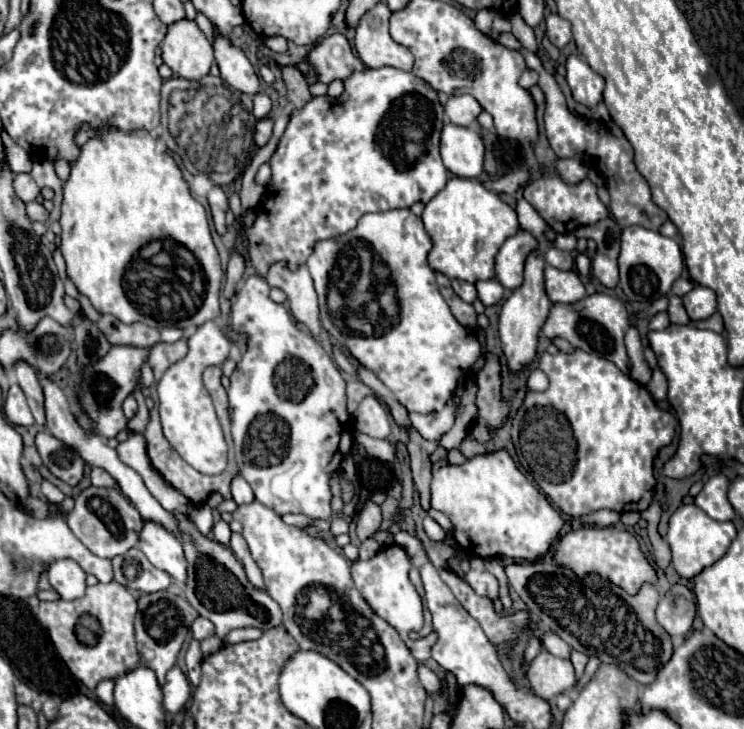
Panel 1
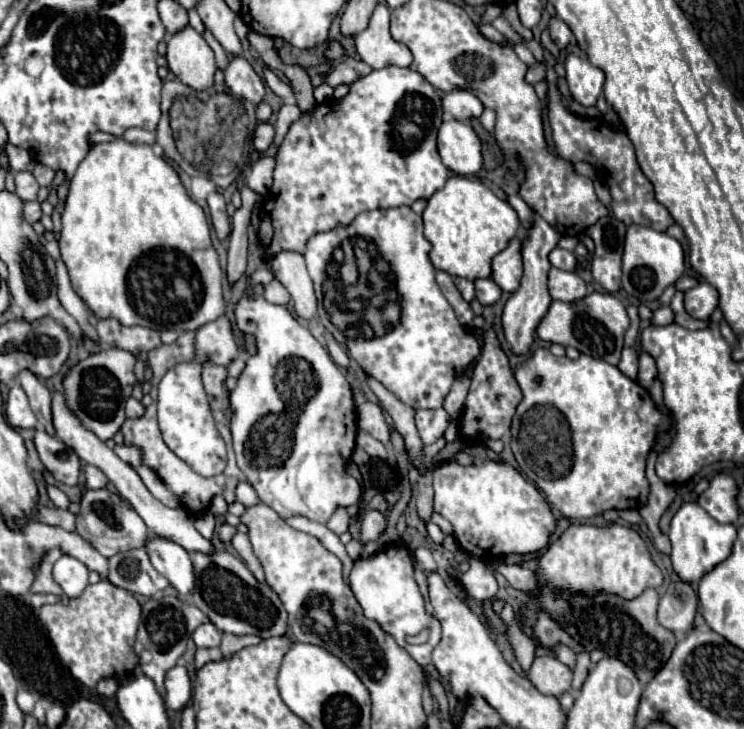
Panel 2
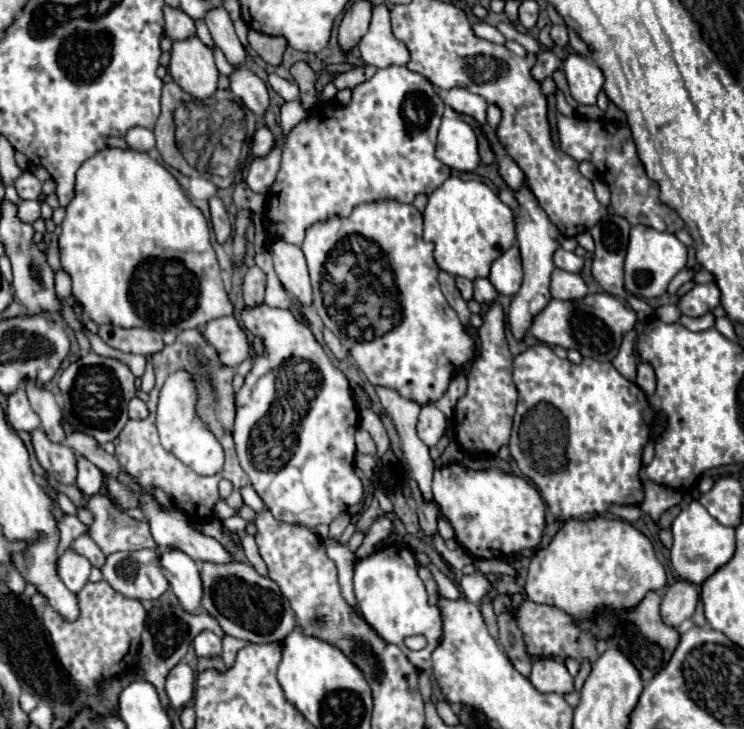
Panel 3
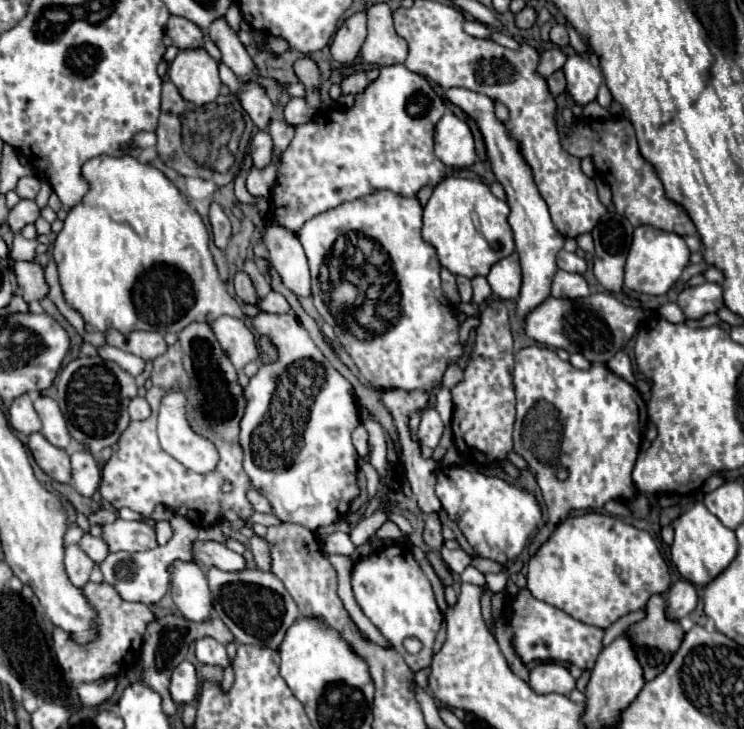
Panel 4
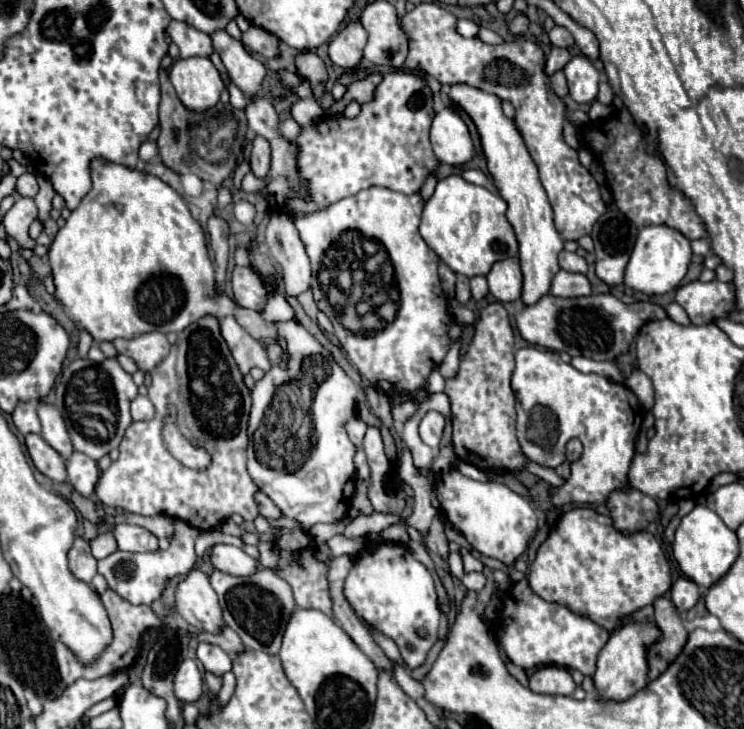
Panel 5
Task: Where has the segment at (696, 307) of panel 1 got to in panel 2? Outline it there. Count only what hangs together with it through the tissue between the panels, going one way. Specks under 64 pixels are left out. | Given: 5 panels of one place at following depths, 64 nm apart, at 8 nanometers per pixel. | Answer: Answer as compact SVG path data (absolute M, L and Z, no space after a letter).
M700 282L696 288L686 290L684 308L692 318L706 320L718 306L718 292L708 282Z

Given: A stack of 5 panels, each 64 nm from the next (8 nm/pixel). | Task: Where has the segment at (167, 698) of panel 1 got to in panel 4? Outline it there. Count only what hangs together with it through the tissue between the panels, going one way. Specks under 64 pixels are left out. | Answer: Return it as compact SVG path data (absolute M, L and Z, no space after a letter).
M184 660L182 664L176 666L174 674L172 674L172 684L170 684L170 694L174 698L176 704L190 704L196 696L198 696L198 676L196 676L196 668L192 662Z

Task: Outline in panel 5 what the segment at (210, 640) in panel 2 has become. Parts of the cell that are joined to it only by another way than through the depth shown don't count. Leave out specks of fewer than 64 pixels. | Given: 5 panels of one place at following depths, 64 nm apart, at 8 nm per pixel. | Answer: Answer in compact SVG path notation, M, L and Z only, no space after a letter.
M200 642L198 646L198 660L204 664L204 668L216 676L224 676L228 670L232 670L232 658L218 646Z

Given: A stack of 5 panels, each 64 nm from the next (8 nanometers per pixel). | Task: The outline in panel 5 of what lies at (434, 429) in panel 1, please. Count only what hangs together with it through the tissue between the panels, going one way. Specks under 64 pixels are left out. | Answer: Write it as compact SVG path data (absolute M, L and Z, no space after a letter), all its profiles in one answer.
M430 410L424 414L424 418L420 420L418 432L424 444L428 444L430 448L438 448L440 446L440 438L442 438L442 430L444 430L444 416L436 410Z

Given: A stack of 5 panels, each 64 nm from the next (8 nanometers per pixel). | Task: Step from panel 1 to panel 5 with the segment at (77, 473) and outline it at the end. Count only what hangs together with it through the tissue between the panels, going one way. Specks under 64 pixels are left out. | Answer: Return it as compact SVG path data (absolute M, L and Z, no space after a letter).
M28 434L26 436L26 448L28 448L28 454L30 454L34 466L44 476L48 476L54 482L64 482L64 478L66 478L66 460L54 448L50 448L42 440L42 436Z

